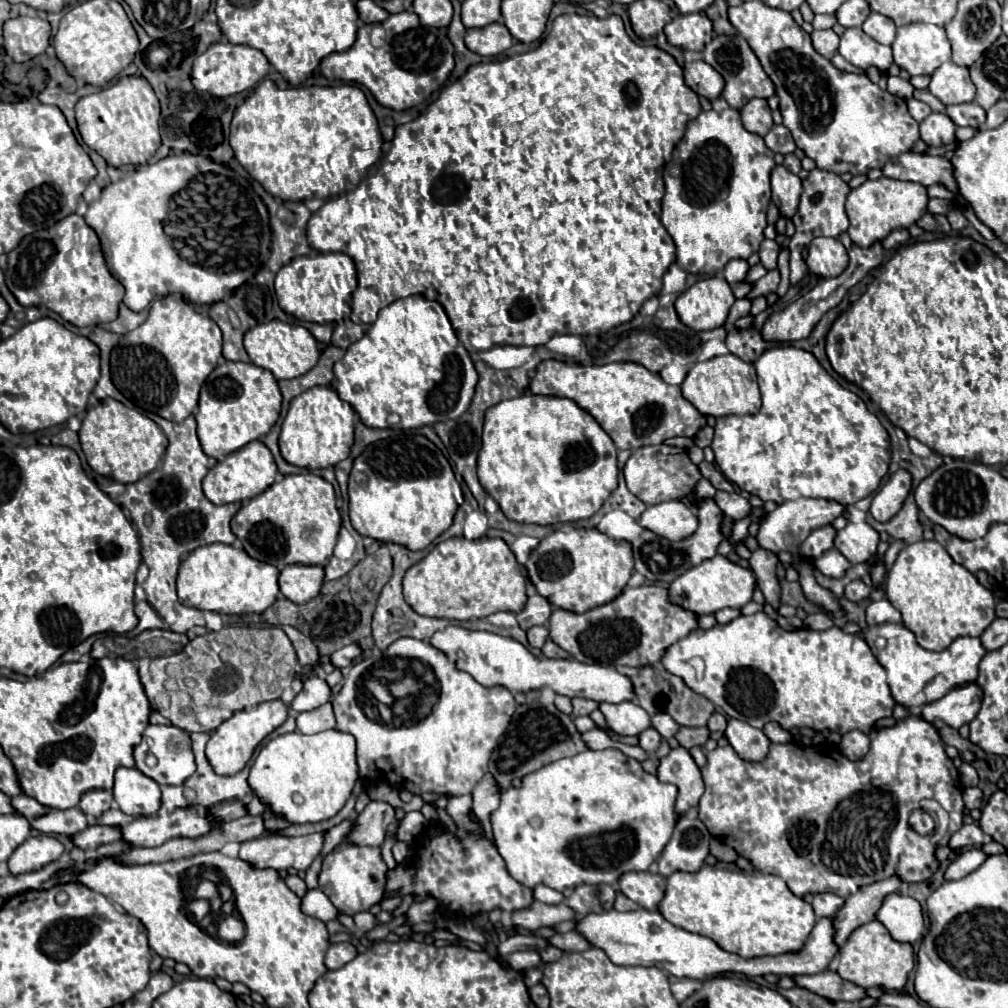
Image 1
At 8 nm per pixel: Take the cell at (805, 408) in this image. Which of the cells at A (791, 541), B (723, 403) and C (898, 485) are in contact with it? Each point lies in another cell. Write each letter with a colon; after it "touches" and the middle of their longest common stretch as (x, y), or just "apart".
A: touches (815, 497)
B: touches (760, 398)
C: touches (881, 484)

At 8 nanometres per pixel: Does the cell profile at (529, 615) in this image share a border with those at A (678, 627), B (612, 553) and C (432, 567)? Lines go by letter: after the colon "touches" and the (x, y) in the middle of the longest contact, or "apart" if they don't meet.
A: touches (549, 616)
B: touches (544, 597)
C: touches (524, 604)

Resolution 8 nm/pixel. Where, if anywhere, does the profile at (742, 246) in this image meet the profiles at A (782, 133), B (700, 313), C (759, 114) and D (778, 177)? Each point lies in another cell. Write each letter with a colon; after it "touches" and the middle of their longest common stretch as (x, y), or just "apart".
A: touches (767, 146)
B: touches (710, 276)
C: touches (745, 127)
D: touches (770, 183)

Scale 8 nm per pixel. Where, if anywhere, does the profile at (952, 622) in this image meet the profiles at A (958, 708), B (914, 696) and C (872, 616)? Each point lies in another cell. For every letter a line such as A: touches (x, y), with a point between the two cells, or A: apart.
A: apart
B: touches (930, 649)
C: touches (894, 607)

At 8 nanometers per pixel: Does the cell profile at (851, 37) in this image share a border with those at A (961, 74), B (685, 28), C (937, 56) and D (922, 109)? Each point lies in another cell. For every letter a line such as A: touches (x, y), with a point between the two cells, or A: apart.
A: apart
B: apart
C: touches (892, 53)
D: apart

